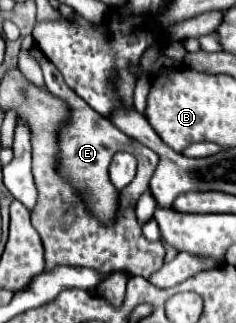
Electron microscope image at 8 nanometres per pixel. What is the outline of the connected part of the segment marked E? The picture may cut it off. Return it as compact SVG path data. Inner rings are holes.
M44 56L40 58L40 68L42 68L42 74L44 74L46 88L54 96L60 96L62 100L66 100L70 104L70 120L62 128L62 134L60 134L60 152L56 168L78 190L78 194L82 196L82 199L86 202L88 208L92 210L92 213L100 218L102 224L110 224L118 209L117 203L120 202L121 210L134 207L138 198L144 193L144 190L148 190L148 182L150 182L152 172L156 170L156 164L158 164L158 154L154 154L150 148L146 148L138 140L128 138L110 120L104 120L96 110L92 110L80 96L76 96L76 92L72 92L68 88L68 84L64 84L64 78L60 76L58 68L48 58L44 58ZM116 150L132 152L136 156L136 160L138 160L136 176L121 191L120 197L118 197L119 193L110 182L108 176L108 167Z

